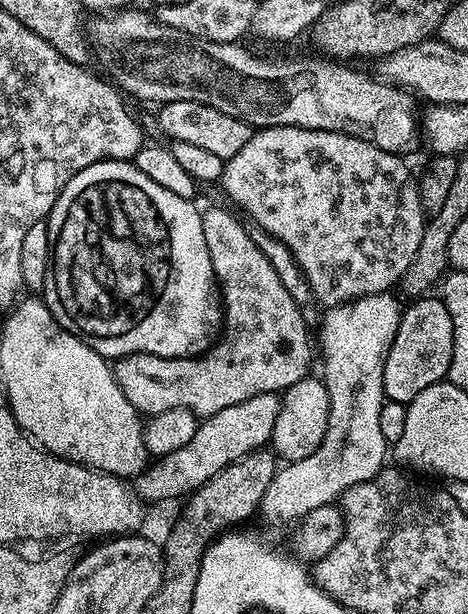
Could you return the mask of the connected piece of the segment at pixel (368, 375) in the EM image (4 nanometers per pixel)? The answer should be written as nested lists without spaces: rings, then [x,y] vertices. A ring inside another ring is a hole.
[[[391,291],[379,292],[373,296],[357,296],[355,300],[349,300],[347,304],[333,304],[327,309],[328,312],[320,320],[320,344],[318,340],[318,352],[324,355],[324,372],[322,371],[322,379],[325,384],[330,386],[332,393],[332,416],[328,420],[328,429],[326,430],[326,438],[322,438],[322,446],[318,446],[318,450],[314,450],[314,454],[310,454],[310,458],[302,458],[301,460],[293,460],[285,463],[283,467],[277,471],[275,478],[270,482],[270,490],[266,490],[266,494],[260,503],[259,515],[265,516],[268,520],[281,520],[282,523],[288,524],[303,520],[306,514],[310,514],[312,510],[318,510],[318,506],[326,506],[327,504],[339,501],[344,492],[350,486],[358,486],[358,482],[366,482],[370,478],[374,478],[374,474],[378,474],[381,468],[385,467],[387,456],[390,456],[390,445],[386,442],[386,438],[382,438],[382,430],[378,427],[378,414],[382,410],[386,399],[384,394],[384,355],[390,350],[390,346],[394,342],[394,334],[398,330],[398,322],[400,321],[400,313],[402,304],[392,297]]]

